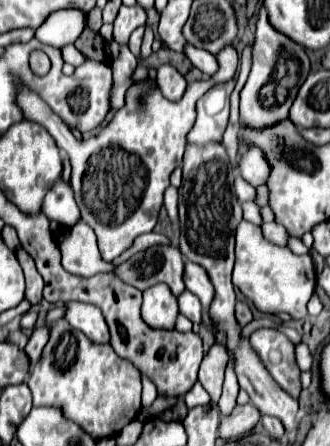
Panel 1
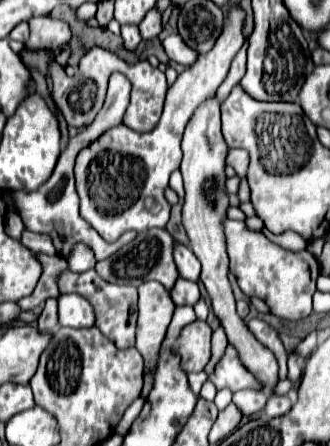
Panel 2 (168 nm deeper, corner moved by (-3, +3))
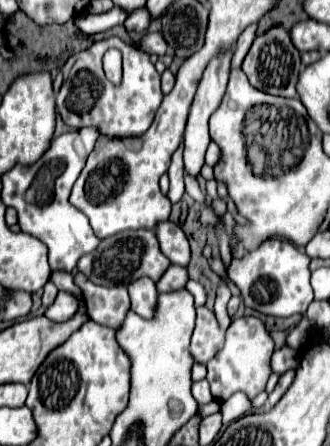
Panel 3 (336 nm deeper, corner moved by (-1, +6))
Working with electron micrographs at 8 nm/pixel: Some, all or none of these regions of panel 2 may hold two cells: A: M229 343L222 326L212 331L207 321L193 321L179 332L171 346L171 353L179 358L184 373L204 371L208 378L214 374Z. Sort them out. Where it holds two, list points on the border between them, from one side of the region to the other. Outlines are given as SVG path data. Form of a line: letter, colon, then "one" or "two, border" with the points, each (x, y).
A: two, border (213, 332), (210, 336), (210, 356), (203, 369)

